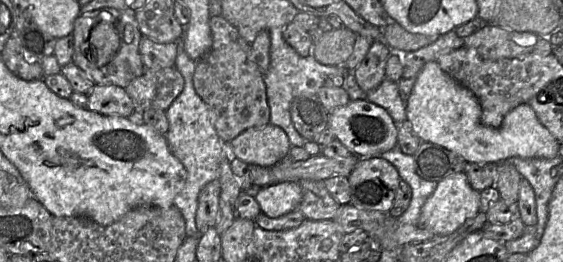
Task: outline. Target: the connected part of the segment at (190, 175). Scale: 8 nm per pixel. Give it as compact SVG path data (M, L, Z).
M182 41L176 43L177 57L174 67L184 79L184 88L165 111L168 120L165 137L171 153L181 162L187 173L185 184L175 196L173 206L180 211L184 218L186 237L198 237L199 232L195 224L198 196L207 183L219 180L219 167L224 158L225 144L217 134L207 105L194 89L193 75L196 62L186 54Z

